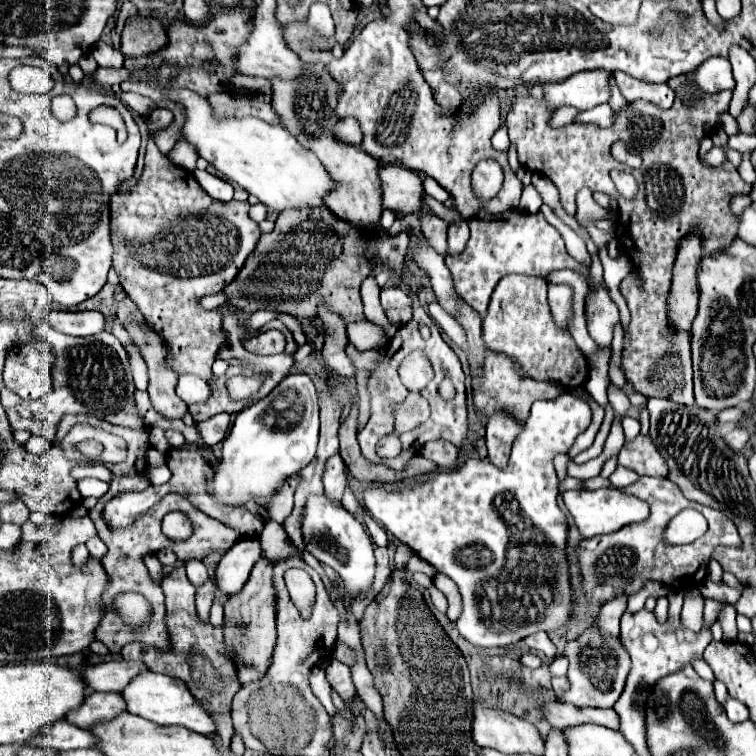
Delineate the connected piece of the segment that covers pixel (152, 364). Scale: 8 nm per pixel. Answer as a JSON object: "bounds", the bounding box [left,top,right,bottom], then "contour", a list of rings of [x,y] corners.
{"bounds":[124,313,188,419],"contour":[[[138,313],[138,315],[130,315],[124,325],[126,325],[126,331],[130,333],[134,345],[138,347],[138,351],[140,351],[144,363],[148,365],[148,379],[150,379],[148,393],[150,393],[150,399],[152,399],[154,409],[160,411],[164,417],[180,419],[180,417],[188,411],[188,407],[186,407],[186,405],[180,405],[180,397],[172,397],[172,395],[174,395],[174,385],[176,385],[176,381],[178,381],[178,375],[176,375],[176,373],[172,371],[172,367],[168,365],[168,355],[170,355],[170,353],[168,353],[168,347],[166,347],[164,339],[162,339],[154,329],[148,327],[146,319],[144,319],[140,313]]]}

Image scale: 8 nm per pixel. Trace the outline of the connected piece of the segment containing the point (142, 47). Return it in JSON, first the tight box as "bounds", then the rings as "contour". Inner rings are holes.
{"bounds":[120,17,168,57],"contour":[[[130,17],[122,31],[120,51],[130,57],[144,57],[168,41],[166,23],[156,17]]]}

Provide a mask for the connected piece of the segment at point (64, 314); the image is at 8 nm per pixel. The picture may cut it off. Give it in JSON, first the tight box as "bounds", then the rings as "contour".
{"bounds":[48,311,104,337],"contour":[[[50,311],[48,323],[60,333],[76,337],[88,337],[104,331],[104,315],[100,311]]]}

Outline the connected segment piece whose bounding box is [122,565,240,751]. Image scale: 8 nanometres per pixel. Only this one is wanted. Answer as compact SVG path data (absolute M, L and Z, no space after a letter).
M174 567L164 579L162 579L162 591L166 595L166 613L168 613L168 631L172 637L172 653L156 653L156 649L148 649L144 645L132 643L126 645L124 659L128 661L142 661L150 671L172 675L188 685L194 699L210 713L210 717L216 723L214 737L220 743L224 751L230 749L230 741L234 735L230 709L232 709L232 697L240 689L240 681L236 675L236 661L230 649L224 643L224 629L226 625L214 627L210 623L204 623L198 619L198 611L194 605L194 591L196 587L188 581L184 567Z

